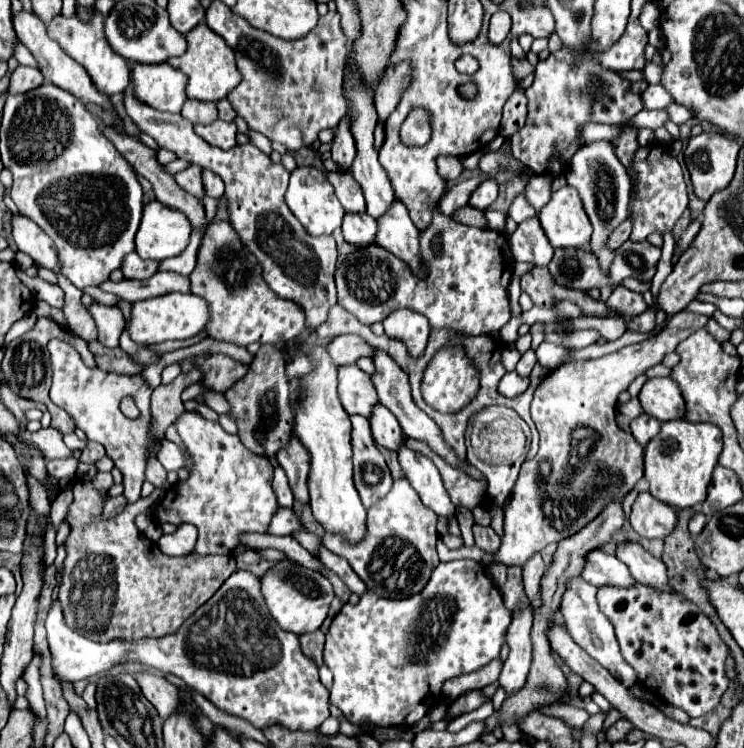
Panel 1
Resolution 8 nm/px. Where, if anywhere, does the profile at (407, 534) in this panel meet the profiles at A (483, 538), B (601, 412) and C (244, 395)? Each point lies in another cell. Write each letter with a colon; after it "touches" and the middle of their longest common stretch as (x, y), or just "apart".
A: apart
B: touches (436, 549)
C: apart

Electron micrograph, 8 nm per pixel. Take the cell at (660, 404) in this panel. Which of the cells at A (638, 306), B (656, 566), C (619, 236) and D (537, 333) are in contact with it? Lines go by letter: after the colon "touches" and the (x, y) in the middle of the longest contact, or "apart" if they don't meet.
A: apart
B: apart
C: apart
D: apart

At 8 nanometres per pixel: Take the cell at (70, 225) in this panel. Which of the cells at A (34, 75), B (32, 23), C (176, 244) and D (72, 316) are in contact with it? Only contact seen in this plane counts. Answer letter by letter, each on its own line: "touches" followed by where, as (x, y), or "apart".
A: touches (25, 92)
B: touches (66, 90)
C: touches (138, 228)
D: touches (70, 282)

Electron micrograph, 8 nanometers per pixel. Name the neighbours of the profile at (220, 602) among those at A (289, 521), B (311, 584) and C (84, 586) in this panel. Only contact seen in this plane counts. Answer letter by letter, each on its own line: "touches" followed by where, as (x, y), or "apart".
A: apart
B: touches (271, 614)
C: touches (139, 638)

